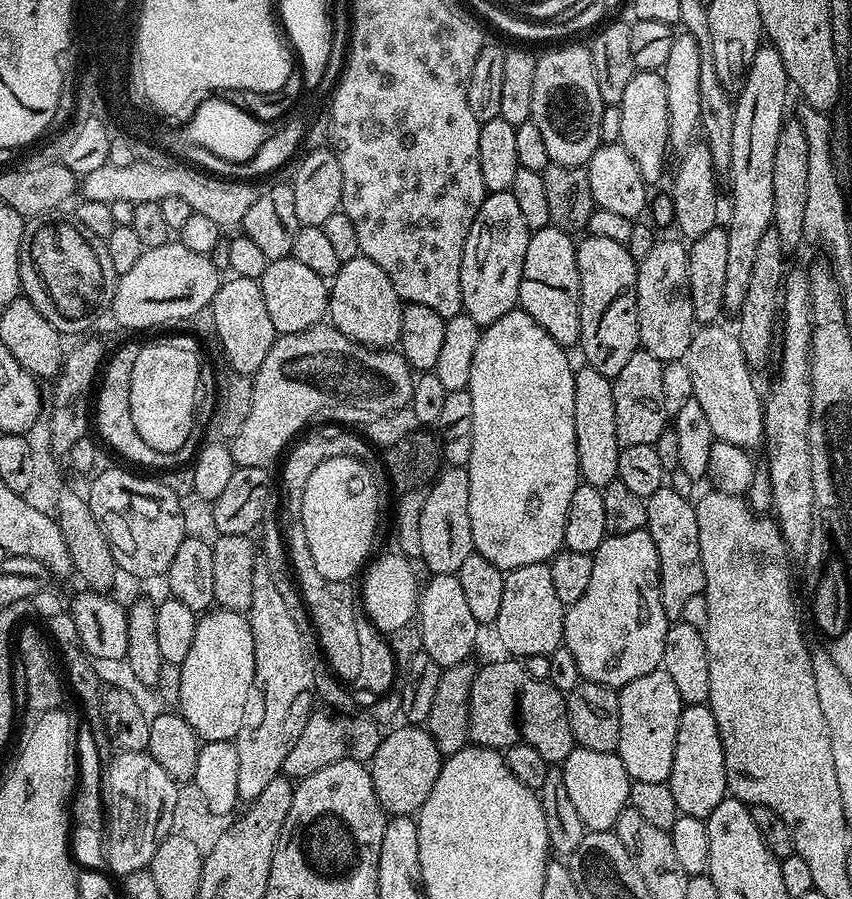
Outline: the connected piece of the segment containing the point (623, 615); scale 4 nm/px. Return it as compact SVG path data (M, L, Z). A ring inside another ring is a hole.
M634 530L630 534L618 534L617 536L609 534L605 536L602 546L598 546L598 550L591 553L591 557L594 562L594 571L590 573L590 582L586 585L586 594L582 594L582 598L578 598L578 602L567 605L564 614L563 647L565 649L568 648L573 662L576 663L577 670L581 672L579 675L583 679L604 684L607 688L619 690L626 687L630 682L634 682L634 678L642 678L642 674L650 674L664 663L664 639L668 633L670 621L667 614L662 610L660 559L658 558L658 550L654 548L654 538L650 538L650 534L646 530Z

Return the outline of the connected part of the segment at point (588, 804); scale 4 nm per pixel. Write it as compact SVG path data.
M575 747L562 765L566 790L578 809L585 829L589 832L610 832L615 829L618 818L629 807L628 795L633 786L622 758L616 752L586 750Z

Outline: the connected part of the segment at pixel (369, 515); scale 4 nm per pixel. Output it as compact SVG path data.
M339 456L322 462L322 466L315 468L306 482L302 493L302 526L306 530L306 542L310 542L314 563L326 578L351 581L352 575L361 567L360 572L369 559L368 551L377 539L376 522L381 508L378 502L378 481L372 476L375 476L373 469L367 468L364 462L349 456Z

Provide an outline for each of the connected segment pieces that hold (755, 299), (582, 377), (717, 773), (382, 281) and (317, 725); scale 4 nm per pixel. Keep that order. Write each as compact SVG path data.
M774 227L762 234L758 242L757 254L754 257L753 269L749 279L749 289L746 290L746 299L737 315L738 328L736 335L742 346L742 352L751 369L758 370L768 362L772 340L774 338L774 320L780 312L783 278L786 274L784 264L786 251L784 250L778 232Z
M587 366L577 367L574 378L574 438L578 446L578 470L583 483L603 490L618 474L620 443L614 430L614 390L607 376Z
M707 703L689 704L684 707L678 718L678 738L674 742L674 766L670 770L668 779L670 794L674 794L674 802L678 802L678 810L686 816L693 816L707 821L710 814L714 814L714 806L722 802L729 795L726 782L726 754L722 750L722 738L718 734L718 722L709 710Z
M359 255L345 260L338 274L331 277L328 293L330 323L342 334L359 344L373 348L391 349L400 339L402 326L402 301L394 290L390 278L370 258Z
M313 711L306 726L302 726L302 734L298 734L298 742L294 742L290 754L286 754L283 775L299 782L310 774L318 774L326 765L339 760L371 761L372 755L378 750L382 739L381 725L368 714L352 716L343 711Z

